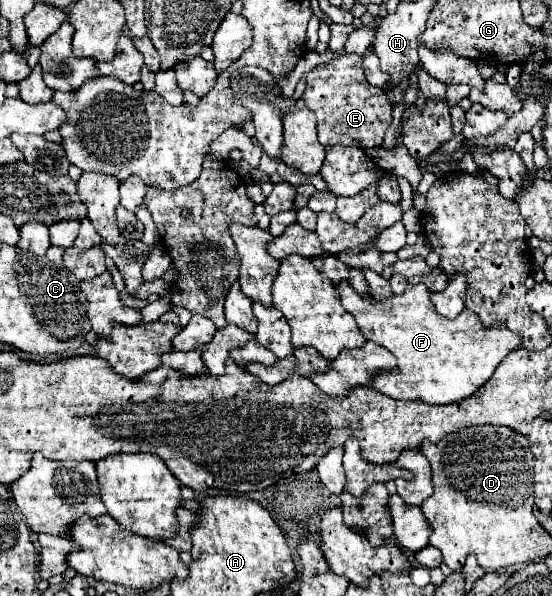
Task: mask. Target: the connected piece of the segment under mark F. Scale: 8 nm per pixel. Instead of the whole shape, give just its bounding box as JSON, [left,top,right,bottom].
[336,283,522,405]

